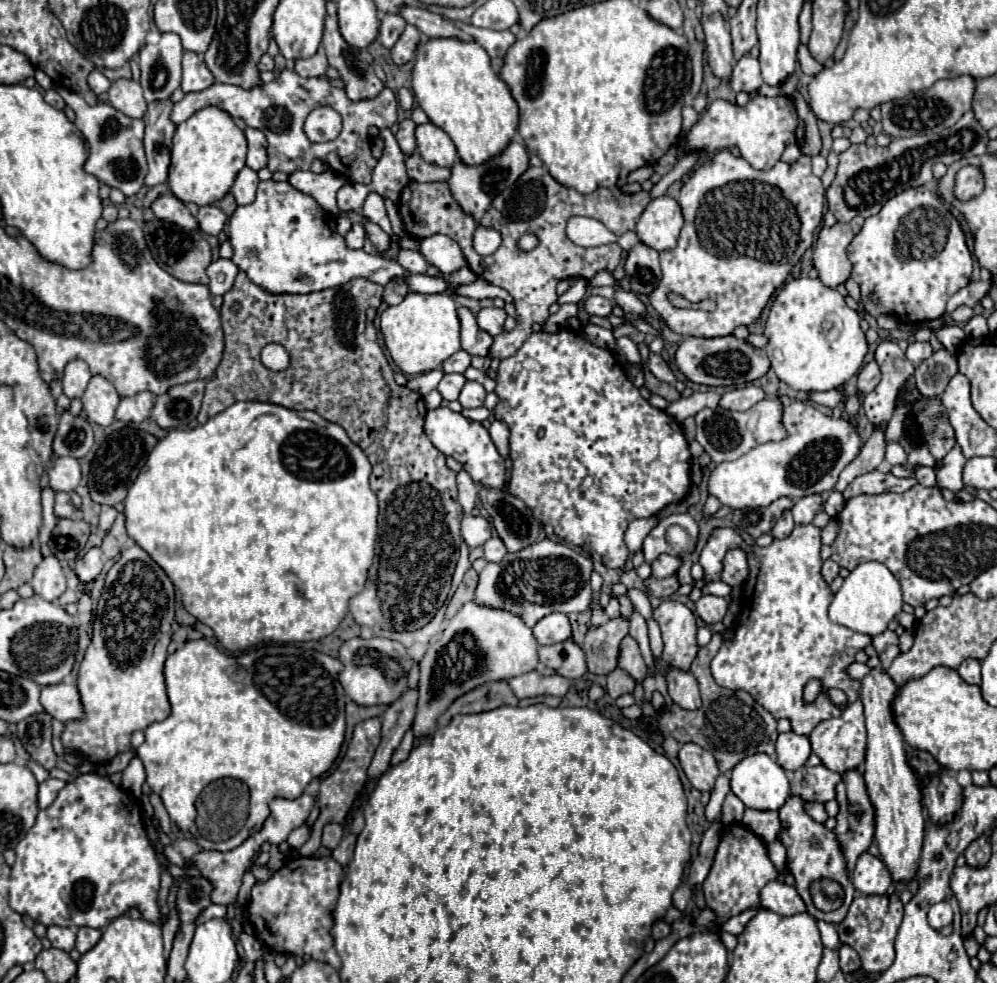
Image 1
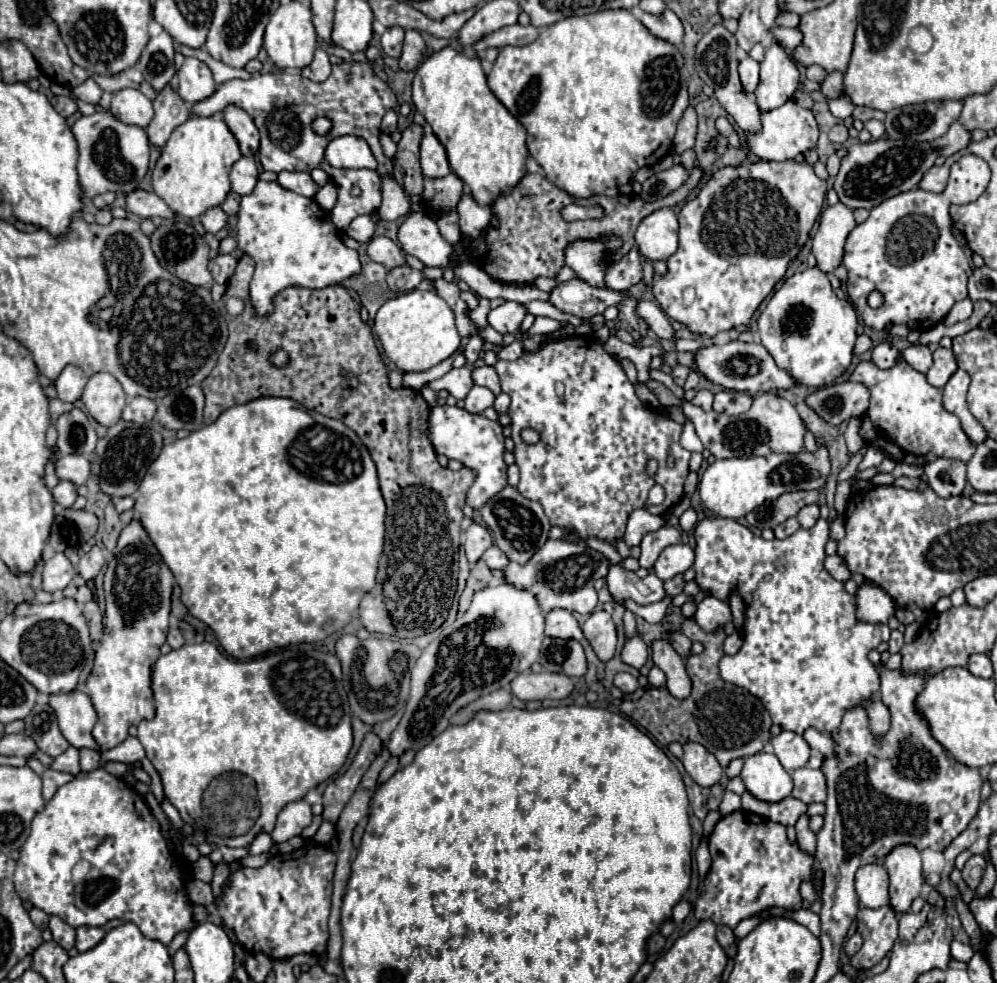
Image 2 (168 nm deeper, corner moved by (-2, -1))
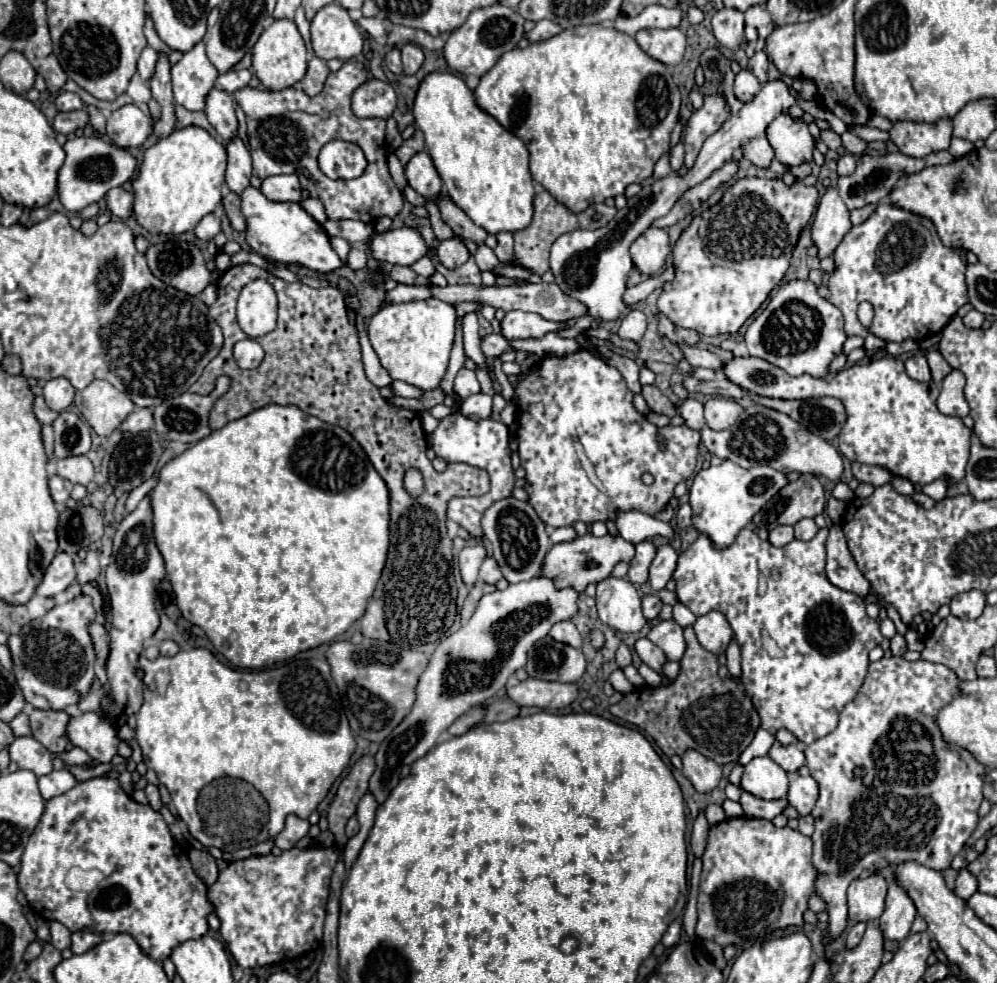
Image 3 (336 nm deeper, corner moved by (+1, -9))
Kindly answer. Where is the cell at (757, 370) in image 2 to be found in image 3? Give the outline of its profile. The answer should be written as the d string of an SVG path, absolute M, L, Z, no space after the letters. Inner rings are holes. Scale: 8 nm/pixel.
M733 357L721 367L723 375L749 393L773 399L811 399L831 395L843 401L847 423L839 433L839 449L849 461L879 465L911 483L927 485L939 477L961 481L969 461L971 431L959 417L947 417L937 411L937 383L921 383L905 373L899 357L881 357L867 365L847 367L829 379L813 379L811 375L791 377L783 369L765 359Z

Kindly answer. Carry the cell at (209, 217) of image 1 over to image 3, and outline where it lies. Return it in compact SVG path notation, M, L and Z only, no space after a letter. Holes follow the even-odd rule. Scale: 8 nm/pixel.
M215 213L203 217L201 223L195 227L195 235L197 235L199 239L203 239L203 241L213 239L219 231L221 231L221 219L219 219Z

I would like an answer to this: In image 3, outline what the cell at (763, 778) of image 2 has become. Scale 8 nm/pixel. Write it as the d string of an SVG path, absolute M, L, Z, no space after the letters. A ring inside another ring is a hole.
M757 757L745 765L741 787L759 799L783 799L787 797L787 773L771 757Z

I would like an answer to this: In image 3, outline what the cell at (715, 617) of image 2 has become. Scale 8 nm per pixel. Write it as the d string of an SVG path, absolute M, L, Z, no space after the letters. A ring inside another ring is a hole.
M709 611L707 615L697 617L697 621L693 623L693 629L697 633L699 643L715 655L723 653L733 637L729 621L719 611Z

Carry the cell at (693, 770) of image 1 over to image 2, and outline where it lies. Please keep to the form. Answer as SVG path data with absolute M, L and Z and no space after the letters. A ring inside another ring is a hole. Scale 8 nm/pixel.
M700 743L684 745L682 763L684 763L688 775L702 787L712 787L714 783L718 783L718 779L724 773L718 759L710 751L706 751Z

